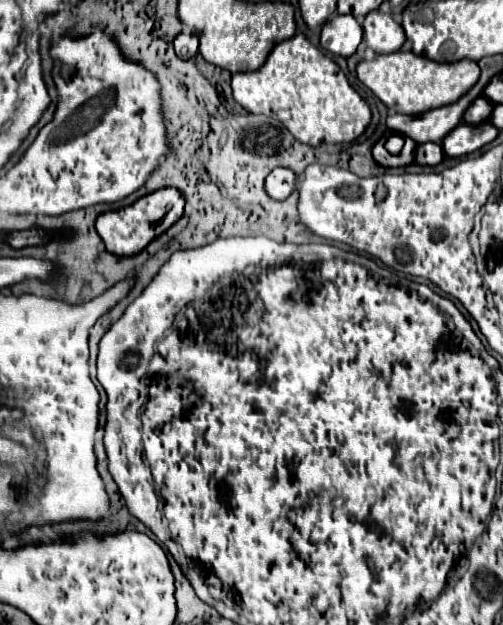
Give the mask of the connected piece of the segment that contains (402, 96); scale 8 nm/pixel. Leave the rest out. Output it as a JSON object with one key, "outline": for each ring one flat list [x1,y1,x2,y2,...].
{"outline":[[397,50,385,56,375,56,373,60,361,60,357,64,357,78,385,106,395,108,399,114,421,114,431,108,439,108,459,100,479,80,479,66,473,60,439,64,413,52]]}

